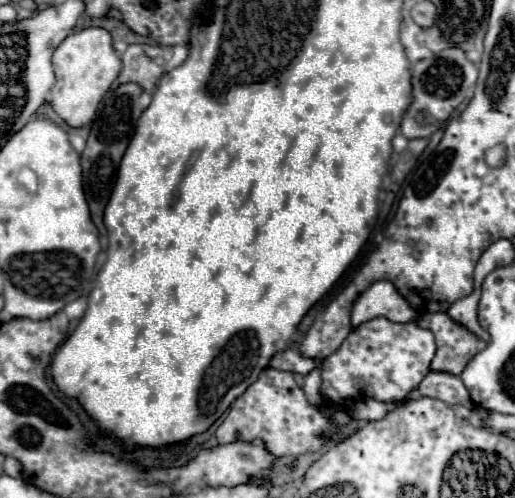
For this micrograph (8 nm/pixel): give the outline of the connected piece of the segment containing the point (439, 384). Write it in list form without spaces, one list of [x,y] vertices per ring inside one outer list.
[[[437,371],[427,373],[427,377],[419,383],[419,389],[415,389],[415,393],[409,393],[407,399],[419,399],[419,397],[433,397],[441,399],[447,405],[465,405],[469,409],[475,407],[463,381],[449,373],[437,373]]]

